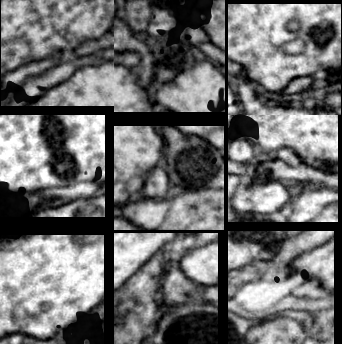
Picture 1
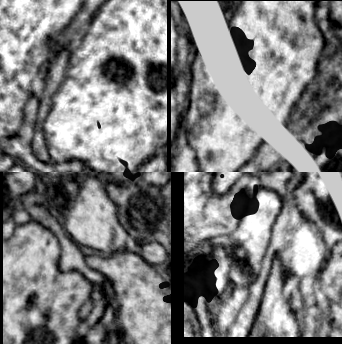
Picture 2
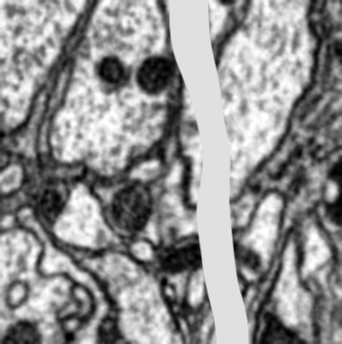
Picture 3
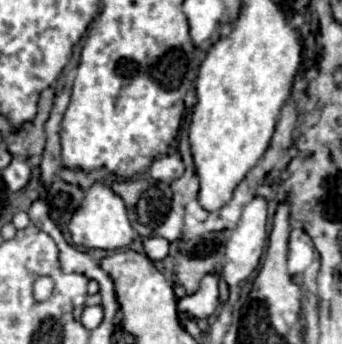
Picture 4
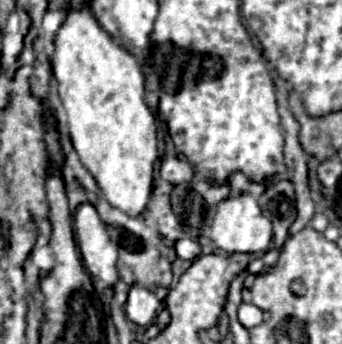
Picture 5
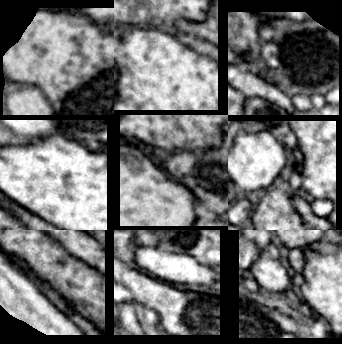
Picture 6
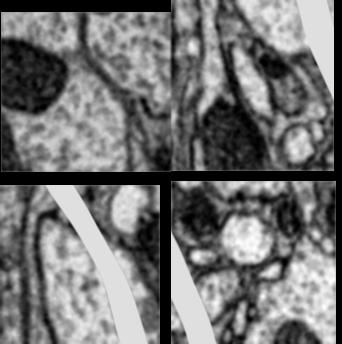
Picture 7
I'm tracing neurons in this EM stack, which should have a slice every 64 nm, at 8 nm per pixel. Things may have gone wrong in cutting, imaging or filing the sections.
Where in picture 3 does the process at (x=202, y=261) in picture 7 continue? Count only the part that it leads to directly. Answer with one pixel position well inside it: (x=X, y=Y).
(x=143, y=252)

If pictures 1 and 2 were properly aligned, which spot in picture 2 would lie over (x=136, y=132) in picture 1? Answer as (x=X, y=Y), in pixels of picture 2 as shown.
(x=105, y=151)

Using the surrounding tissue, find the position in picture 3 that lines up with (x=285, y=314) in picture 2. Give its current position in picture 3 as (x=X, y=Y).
(x=301, y=309)

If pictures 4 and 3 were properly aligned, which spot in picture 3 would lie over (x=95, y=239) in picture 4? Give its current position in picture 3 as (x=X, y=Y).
(x=77, y=242)

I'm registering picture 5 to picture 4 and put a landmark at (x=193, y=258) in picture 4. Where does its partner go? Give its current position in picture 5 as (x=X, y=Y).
(x=148, y=258)

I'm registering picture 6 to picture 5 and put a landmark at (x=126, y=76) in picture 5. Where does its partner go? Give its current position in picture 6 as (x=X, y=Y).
(x=60, y=151)

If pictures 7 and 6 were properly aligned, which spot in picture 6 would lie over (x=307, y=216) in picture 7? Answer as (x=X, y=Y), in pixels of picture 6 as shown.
(x=284, y=100)

